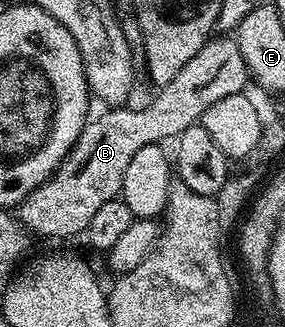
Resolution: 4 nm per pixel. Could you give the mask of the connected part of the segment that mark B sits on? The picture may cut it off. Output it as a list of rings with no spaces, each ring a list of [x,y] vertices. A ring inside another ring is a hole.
[[[211,37],[204,48],[200,48],[184,68],[180,68],[179,74],[153,95],[148,108],[139,111],[110,108],[91,117],[53,176],[37,186],[16,207],[18,221],[31,235],[39,234],[42,238],[85,235],[88,224],[92,224],[92,215],[102,205],[108,204],[108,200],[121,195],[124,171],[140,148],[165,143],[165,138],[177,139],[184,128],[201,123],[204,112],[208,112],[216,100],[243,93],[247,89],[246,82],[248,75],[237,37]]]

